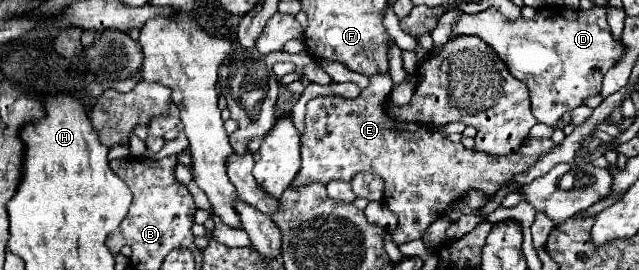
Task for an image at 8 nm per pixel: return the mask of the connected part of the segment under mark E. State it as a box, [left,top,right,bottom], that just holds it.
[291,74,553,244]

